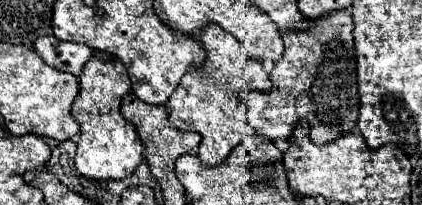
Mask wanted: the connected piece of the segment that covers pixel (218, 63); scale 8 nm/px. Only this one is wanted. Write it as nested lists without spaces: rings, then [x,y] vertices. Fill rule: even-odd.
[[[208,25],[200,31],[200,43],[206,51],[206,63],[204,71],[196,73],[190,69],[172,97],[168,99],[170,105],[170,125],[186,131],[196,131],[202,135],[200,143],[200,161],[204,165],[216,167],[228,159],[232,149],[240,143],[242,131],[238,129],[238,123],[230,125],[230,111],[240,109],[238,95],[246,89],[268,93],[270,91],[270,79],[264,67],[246,55],[240,41],[236,41],[230,33],[220,29],[218,25]],[[234,127],[234,129],[232,129]],[[234,131],[234,133],[232,133]]]

